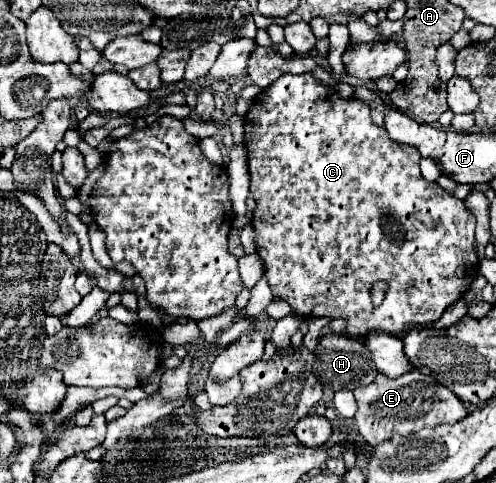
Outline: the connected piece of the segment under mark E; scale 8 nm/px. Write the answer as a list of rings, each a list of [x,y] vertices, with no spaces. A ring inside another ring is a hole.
[[[410,370],[400,378],[388,378],[384,374],[378,374],[372,384],[354,390],[354,396],[358,402],[358,412],[354,420],[360,436],[370,446],[376,446],[376,442],[390,438],[392,434],[412,434],[420,428],[452,424],[468,416],[468,408],[464,406],[464,402],[460,402],[456,394],[452,394],[452,390],[442,386],[436,378],[420,374],[418,370]],[[436,394],[442,394],[442,400],[438,400]]]

